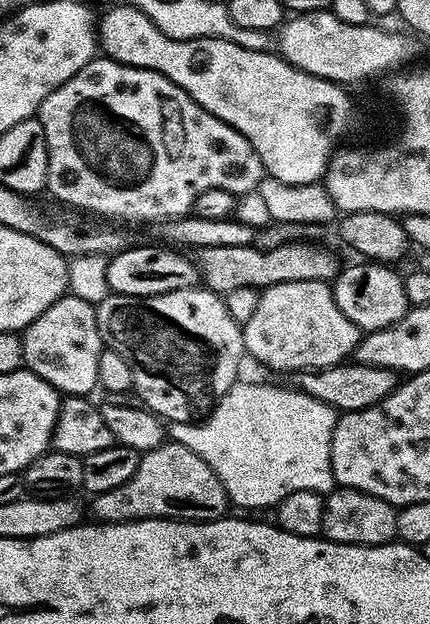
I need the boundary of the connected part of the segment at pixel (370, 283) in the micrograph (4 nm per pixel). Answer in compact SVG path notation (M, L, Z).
M356 263L360 264L341 267L339 276L331 285L338 310L342 310L342 314L346 314L346 318L350 318L350 322L354 322L354 326L364 334L394 326L408 313L410 307L404 289L404 276L387 264Z

